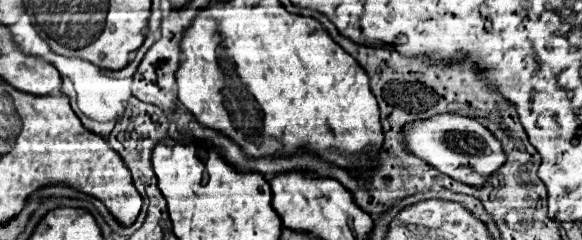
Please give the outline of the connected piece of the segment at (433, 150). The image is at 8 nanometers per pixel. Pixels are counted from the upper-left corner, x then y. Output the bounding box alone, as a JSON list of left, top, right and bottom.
[404,114,506,188]

